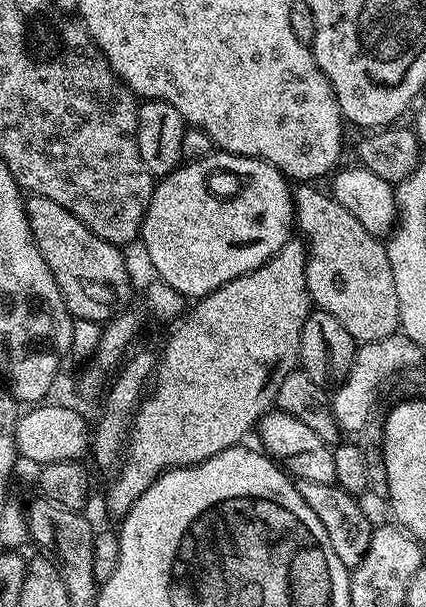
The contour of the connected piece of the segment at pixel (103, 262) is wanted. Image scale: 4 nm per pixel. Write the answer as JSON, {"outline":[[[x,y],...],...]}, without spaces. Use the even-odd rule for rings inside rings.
{"outline":[[[29,195],[25,199],[25,216],[43,261],[59,285],[59,293],[74,319],[86,319],[100,324],[113,319],[125,306],[129,295],[129,271],[125,268],[122,248],[99,237],[79,217],[67,213],[63,205],[47,201],[47,197]]]}

